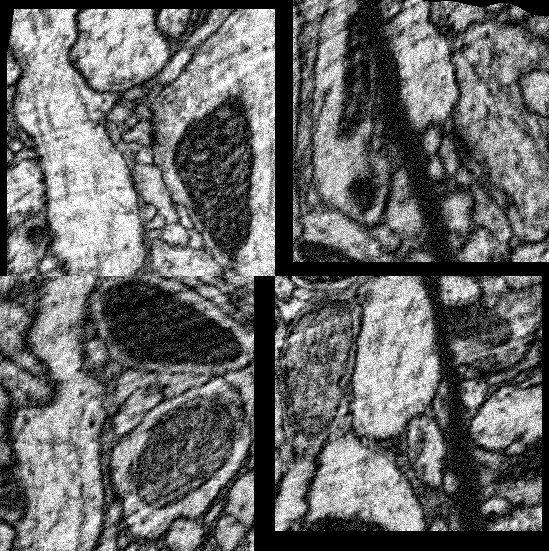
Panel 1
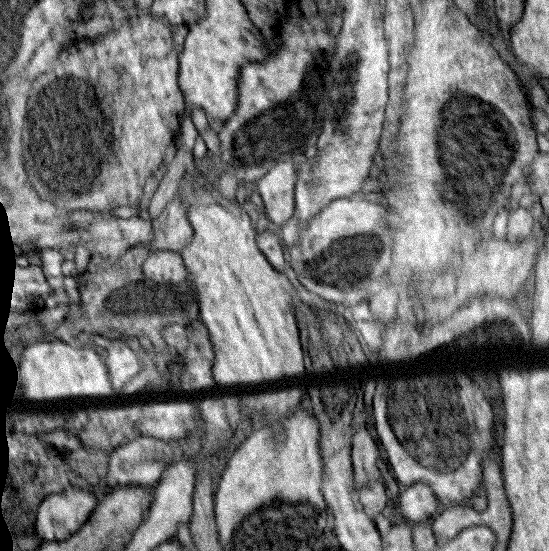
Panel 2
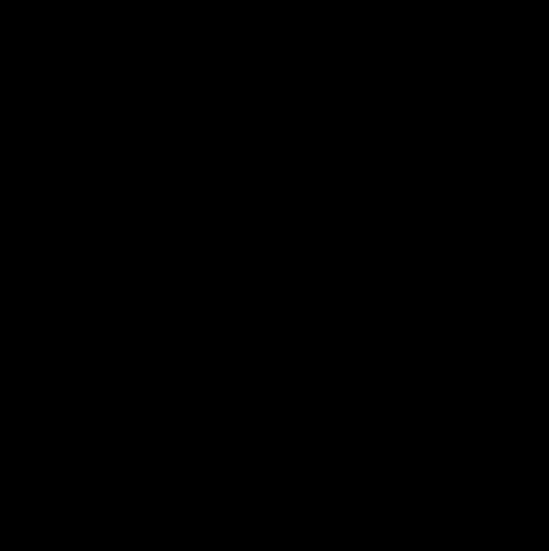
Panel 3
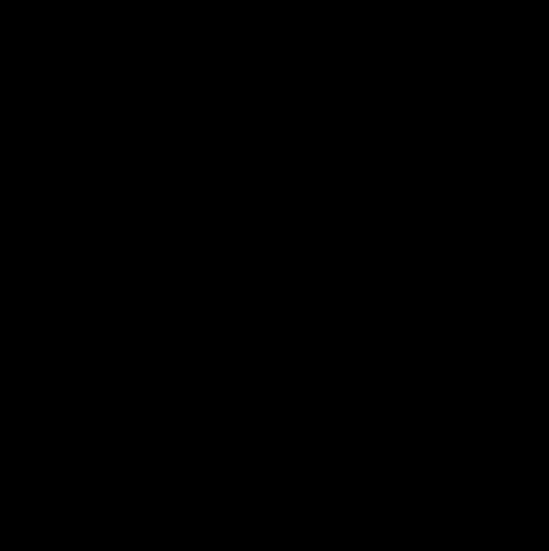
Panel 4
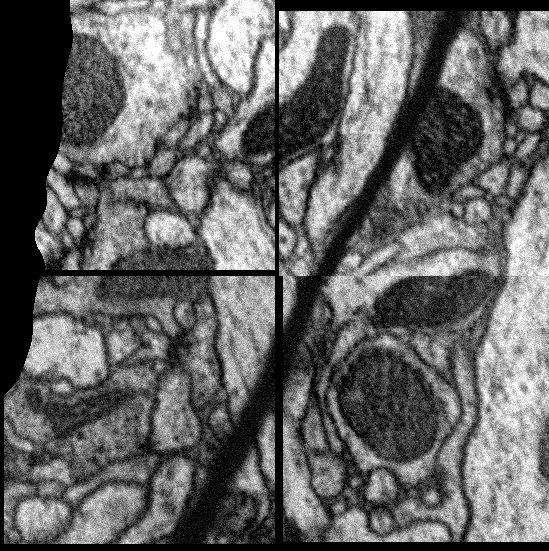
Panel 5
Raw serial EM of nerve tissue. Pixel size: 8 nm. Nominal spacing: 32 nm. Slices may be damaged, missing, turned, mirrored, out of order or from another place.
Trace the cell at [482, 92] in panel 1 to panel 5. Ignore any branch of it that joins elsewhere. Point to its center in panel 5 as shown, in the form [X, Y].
[103, 91]

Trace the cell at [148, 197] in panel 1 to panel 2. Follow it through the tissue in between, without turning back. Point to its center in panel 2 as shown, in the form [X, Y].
[546, 164]

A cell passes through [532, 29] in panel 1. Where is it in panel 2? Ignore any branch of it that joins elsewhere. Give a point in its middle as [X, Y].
[95, 26]

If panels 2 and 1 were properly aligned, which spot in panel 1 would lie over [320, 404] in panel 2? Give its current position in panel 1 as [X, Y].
[328, 431]

